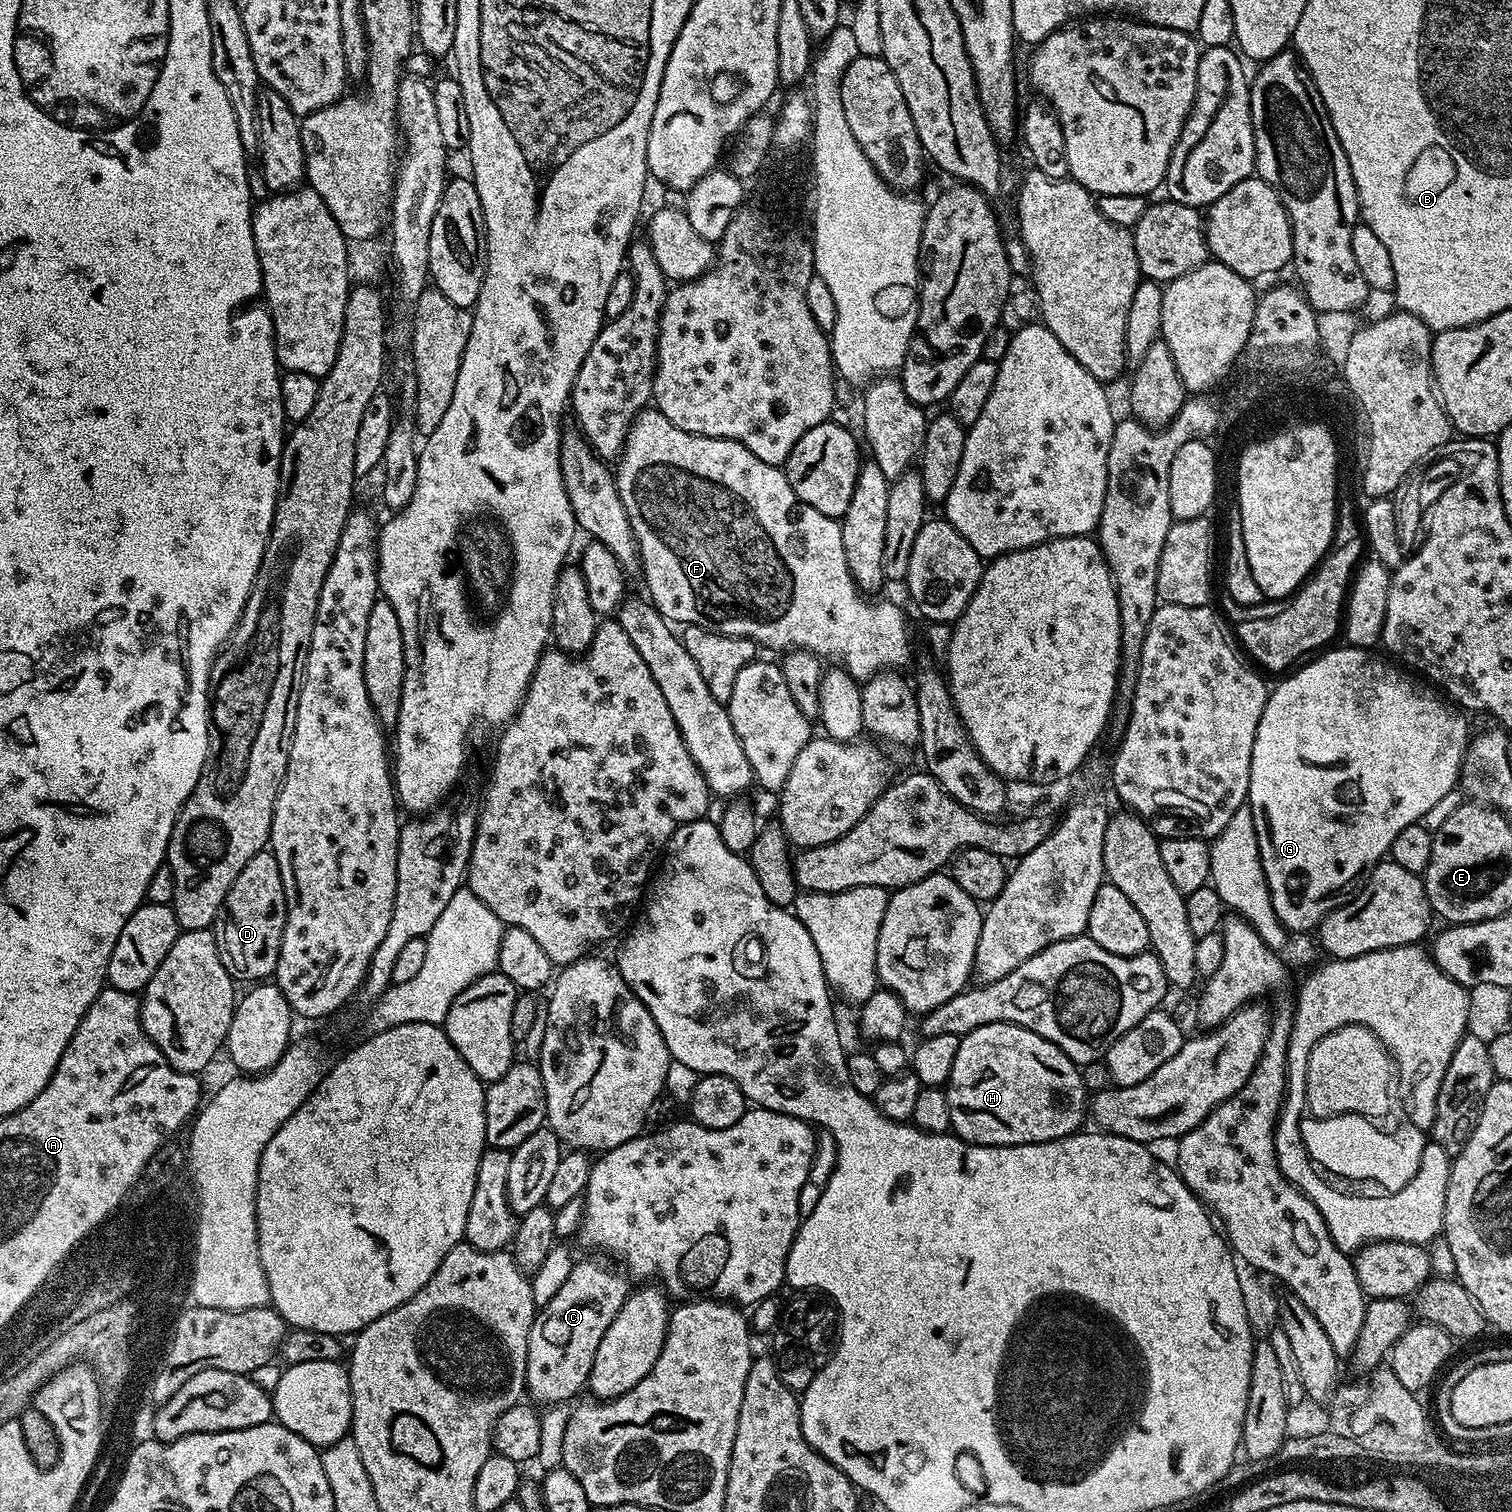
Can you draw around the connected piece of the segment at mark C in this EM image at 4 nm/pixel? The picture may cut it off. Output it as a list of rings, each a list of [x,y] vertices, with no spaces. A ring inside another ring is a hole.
[[[577,1259],[570,1276],[558,1289],[558,1294],[551,1298],[548,1305],[537,1311],[534,1322],[530,1326],[530,1338],[526,1346],[526,1382],[524,1387],[527,1395],[537,1405],[566,1404],[575,1401],[581,1391],[585,1391],[588,1375],[594,1366],[594,1354],[598,1354],[598,1342],[602,1342],[602,1334],[610,1330],[610,1322],[622,1310],[624,1299],[630,1291],[630,1280],[623,1271],[611,1268],[613,1265],[607,1259],[581,1260]]]

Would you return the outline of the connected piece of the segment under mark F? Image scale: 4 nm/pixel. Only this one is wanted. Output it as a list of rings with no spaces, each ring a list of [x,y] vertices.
[[[649,406],[636,416],[636,421],[628,428],[628,436],[624,440],[624,451],[618,457],[618,463],[614,468],[616,477],[616,489],[622,498],[622,506],[626,506],[626,518],[630,518],[630,526],[634,530],[634,538],[636,545],[640,551],[640,567],[642,569],[642,581],[648,587],[646,592],[647,599],[651,601],[653,607],[657,609],[665,617],[665,619],[676,626],[702,626],[711,632],[718,634],[726,634],[727,636],[737,636],[738,638],[746,638],[752,640],[757,646],[764,644],[768,648],[780,648],[779,650],[791,650],[793,648],[804,648],[807,652],[813,652],[815,656],[823,658],[825,661],[830,661],[833,665],[842,666],[842,668],[853,677],[857,682],[867,682],[871,676],[879,676],[885,670],[900,670],[903,669],[903,664],[912,656],[912,636],[908,633],[908,620],[904,617],[904,612],[896,604],[891,604],[888,600],[880,600],[875,604],[875,599],[869,598],[861,593],[859,586],[854,582],[854,578],[850,574],[850,566],[846,566],[846,550],[842,546],[842,530],[840,529],[840,520],[834,516],[826,514],[818,514],[818,510],[814,510],[814,506],[806,506],[794,494],[794,490],[790,486],[788,477],[784,475],[783,467],[775,464],[767,464],[762,462],[762,458],[758,458],[746,446],[742,446],[737,440],[723,440],[723,438],[714,438],[713,436],[699,436],[693,432],[682,430],[678,426],[674,426],[674,422],[670,422],[670,418],[666,418],[666,414],[662,414],[655,406]]]

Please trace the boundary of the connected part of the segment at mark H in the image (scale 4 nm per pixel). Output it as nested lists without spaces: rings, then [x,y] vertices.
[[[987,1024],[978,1026],[960,1037],[954,1070],[950,1070],[946,1091],[951,1131],[967,1144],[1014,1146],[1041,1144],[1075,1136],[1086,1120],[1086,1096],[1081,1069],[1054,1042],[1034,1034],[1017,1024]]]

